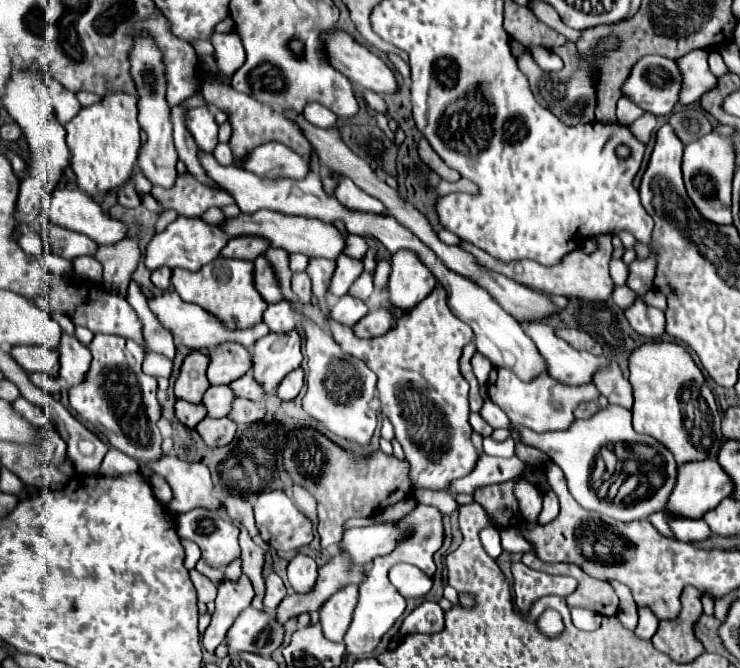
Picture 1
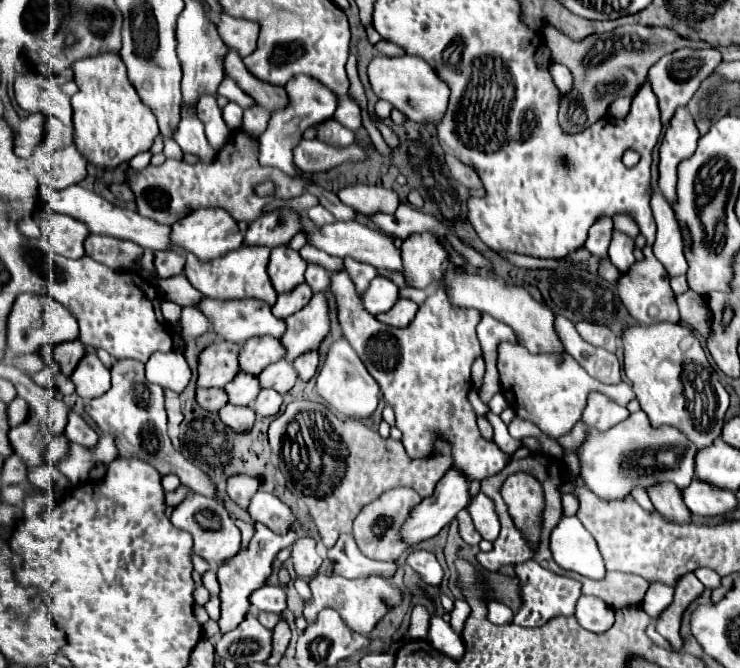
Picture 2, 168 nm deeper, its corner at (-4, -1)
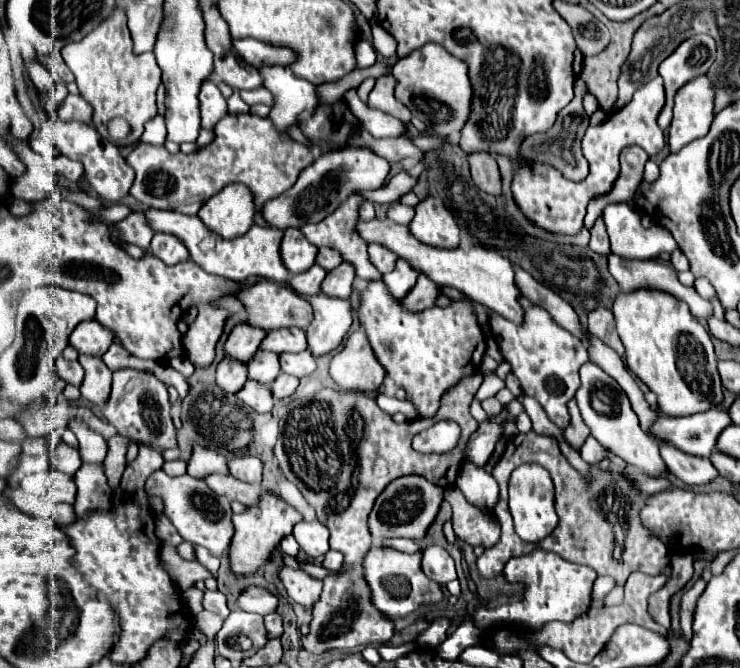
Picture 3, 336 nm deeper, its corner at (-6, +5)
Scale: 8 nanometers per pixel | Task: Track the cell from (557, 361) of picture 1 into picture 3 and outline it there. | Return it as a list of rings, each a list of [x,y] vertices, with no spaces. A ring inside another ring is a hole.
[[[358,219],[356,223],[358,235],[370,245],[378,243],[386,249],[390,249],[398,259],[404,259],[412,269],[416,269],[420,275],[426,275],[440,287],[454,287],[460,293],[464,293],[468,299],[484,305],[488,311],[502,315],[504,319],[510,319],[512,323],[522,325],[524,323],[524,307],[520,303],[520,289],[514,279],[514,267],[512,263],[502,257],[494,249],[486,249],[480,245],[462,249],[436,249],[436,247],[426,247],[422,243],[416,243],[414,235],[410,235],[408,227],[396,225],[390,219],[372,219],[372,221],[362,221]]]

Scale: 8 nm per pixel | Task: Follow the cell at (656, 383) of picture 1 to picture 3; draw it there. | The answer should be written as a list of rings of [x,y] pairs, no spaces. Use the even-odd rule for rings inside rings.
[[[660,291],[620,293],[614,301],[618,335],[626,347],[628,369],[658,397],[658,409],[668,417],[684,417],[718,407],[724,387],[718,375],[718,359],[706,327],[690,315],[684,303]]]

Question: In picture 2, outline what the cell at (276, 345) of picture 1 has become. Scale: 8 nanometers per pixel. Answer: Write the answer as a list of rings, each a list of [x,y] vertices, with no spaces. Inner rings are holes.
[[[314,293],[312,301],[286,319],[288,331],[282,337],[284,347],[288,349],[286,361],[294,361],[304,349],[312,349],[322,341],[324,335],[330,331],[330,317],[328,317],[328,301],[326,293]]]

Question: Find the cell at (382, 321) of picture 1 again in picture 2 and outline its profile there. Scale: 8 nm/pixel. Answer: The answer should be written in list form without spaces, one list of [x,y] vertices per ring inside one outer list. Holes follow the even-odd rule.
[[[400,299],[390,311],[380,313],[378,319],[392,327],[406,327],[412,323],[412,317],[416,317],[416,313],[418,313],[418,305],[414,301]]]

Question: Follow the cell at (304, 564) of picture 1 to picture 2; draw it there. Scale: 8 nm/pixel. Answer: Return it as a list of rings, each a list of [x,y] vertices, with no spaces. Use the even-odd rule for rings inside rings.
[[[298,537],[292,545],[292,563],[294,571],[300,577],[314,577],[318,567],[322,565],[322,557],[316,549],[316,539],[312,537]]]

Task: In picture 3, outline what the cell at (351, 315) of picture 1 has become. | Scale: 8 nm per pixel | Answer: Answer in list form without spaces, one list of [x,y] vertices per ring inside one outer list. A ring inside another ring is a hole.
[[[402,259],[396,261],[394,271],[390,271],[390,273],[386,273],[386,275],[382,277],[382,281],[384,281],[388,293],[390,293],[396,301],[400,301],[400,299],[414,287],[416,279],[418,279],[418,275],[414,275],[414,271],[410,271],[410,265],[408,265],[408,263],[402,263]]]

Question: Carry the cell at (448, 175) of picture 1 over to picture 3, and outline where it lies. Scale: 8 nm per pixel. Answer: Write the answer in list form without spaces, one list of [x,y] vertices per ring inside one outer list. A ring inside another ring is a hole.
[[[470,153],[468,155],[468,165],[470,165],[470,175],[472,181],[476,183],[478,189],[490,193],[490,195],[500,195],[500,173],[494,157],[488,153]]]

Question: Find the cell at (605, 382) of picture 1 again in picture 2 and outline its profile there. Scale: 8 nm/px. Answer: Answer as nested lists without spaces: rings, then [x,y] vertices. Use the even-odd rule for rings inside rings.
[[[554,313],[556,333],[564,345],[564,349],[580,361],[580,365],[588,371],[590,377],[602,383],[620,383],[620,363],[618,357],[606,349],[584,343],[584,339],[576,333],[576,327],[564,315]]]

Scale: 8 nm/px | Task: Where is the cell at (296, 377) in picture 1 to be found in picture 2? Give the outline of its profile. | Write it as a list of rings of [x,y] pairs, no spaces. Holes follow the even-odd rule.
[[[310,349],[306,353],[302,353],[300,357],[296,357],[294,361],[294,367],[298,371],[298,377],[302,381],[308,381],[314,377],[316,369],[318,369],[318,361],[320,361],[320,355],[318,355],[318,349]]]

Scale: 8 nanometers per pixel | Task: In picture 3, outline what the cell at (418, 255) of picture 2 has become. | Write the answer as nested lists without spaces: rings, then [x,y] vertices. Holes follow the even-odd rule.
[[[428,197],[418,203],[416,215],[408,225],[412,235],[430,247],[454,249],[460,245],[460,229],[452,213],[444,207],[440,199]]]

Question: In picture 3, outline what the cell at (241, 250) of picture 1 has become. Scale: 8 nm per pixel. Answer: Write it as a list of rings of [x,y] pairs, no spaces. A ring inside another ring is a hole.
[[[344,147],[330,153],[322,153],[310,167],[302,171],[294,187],[290,187],[286,193],[282,193],[276,199],[270,199],[270,203],[266,203],[260,213],[270,227],[276,227],[280,231],[288,227],[300,229],[306,223],[322,221],[354,191],[378,189],[384,183],[388,171],[390,171],[390,163],[386,159],[360,147]]]

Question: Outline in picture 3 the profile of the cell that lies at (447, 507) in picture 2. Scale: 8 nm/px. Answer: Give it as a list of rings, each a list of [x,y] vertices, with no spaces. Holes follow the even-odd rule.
[[[506,409],[498,415],[498,417],[492,417],[488,419],[486,423],[482,423],[476,433],[470,437],[466,449],[464,449],[464,459],[462,463],[474,463],[476,467],[482,467],[486,465],[486,461],[490,459],[492,451],[494,451],[494,443],[498,441],[498,437],[502,435],[502,427],[500,423],[504,419],[508,419],[510,415],[506,413]]]

